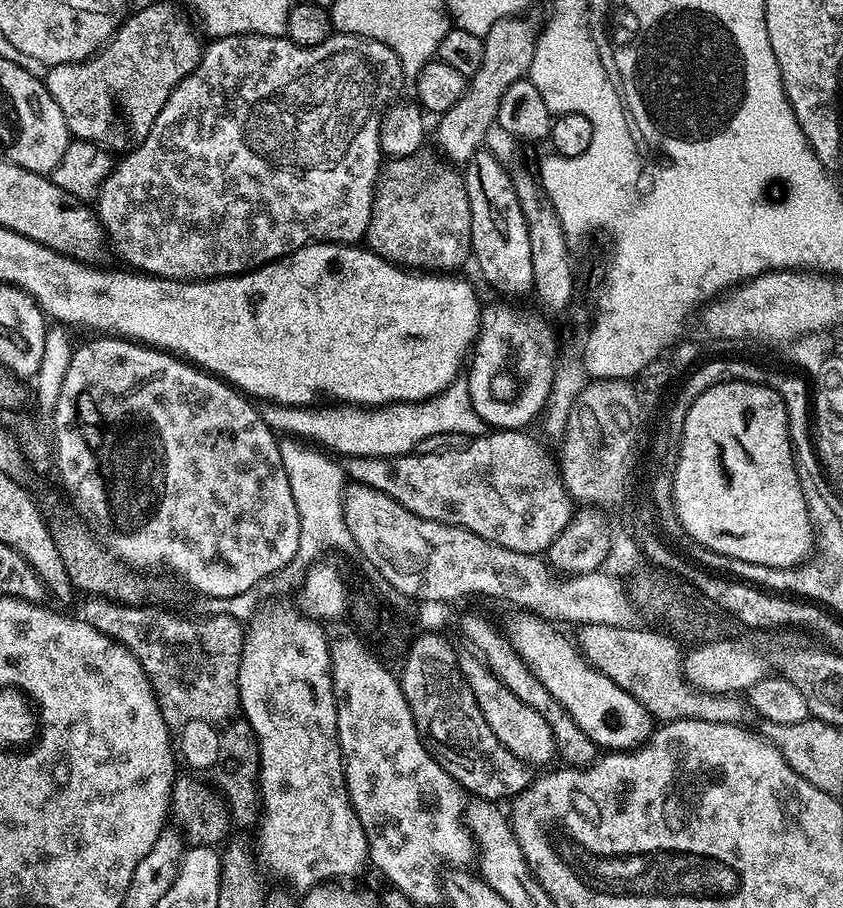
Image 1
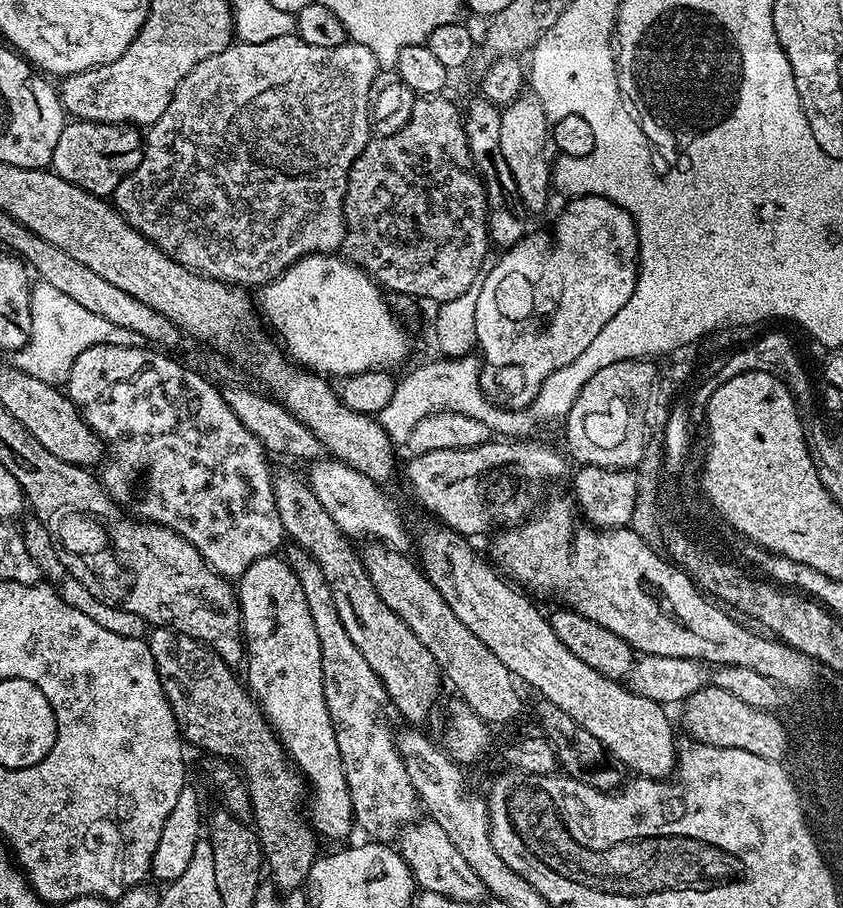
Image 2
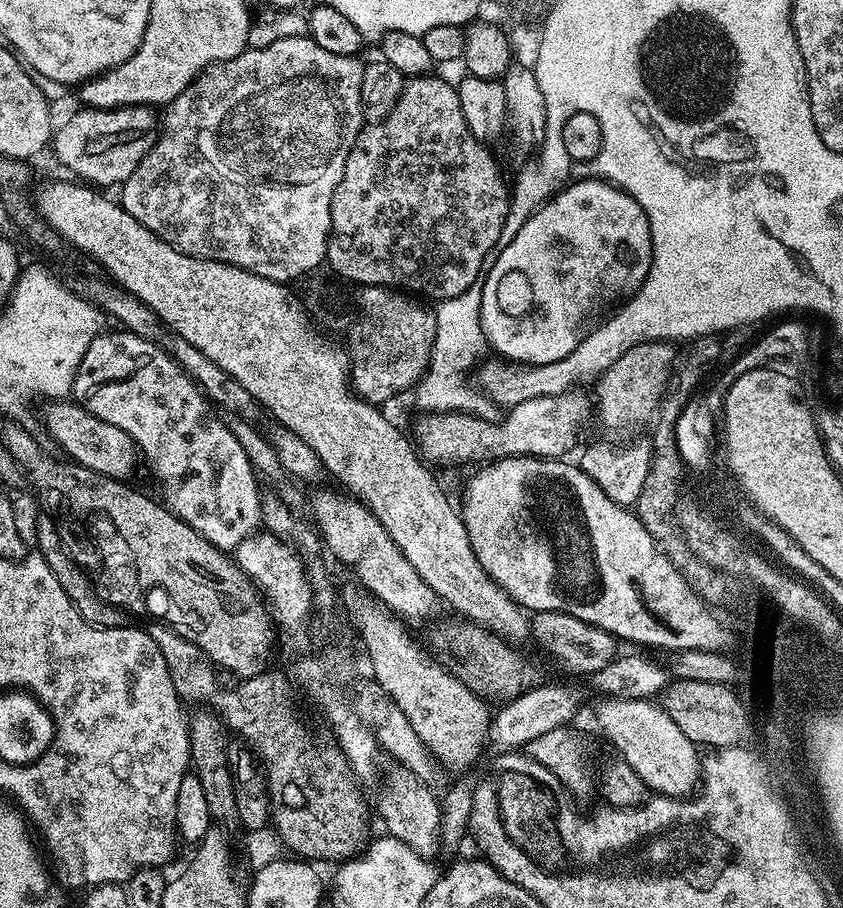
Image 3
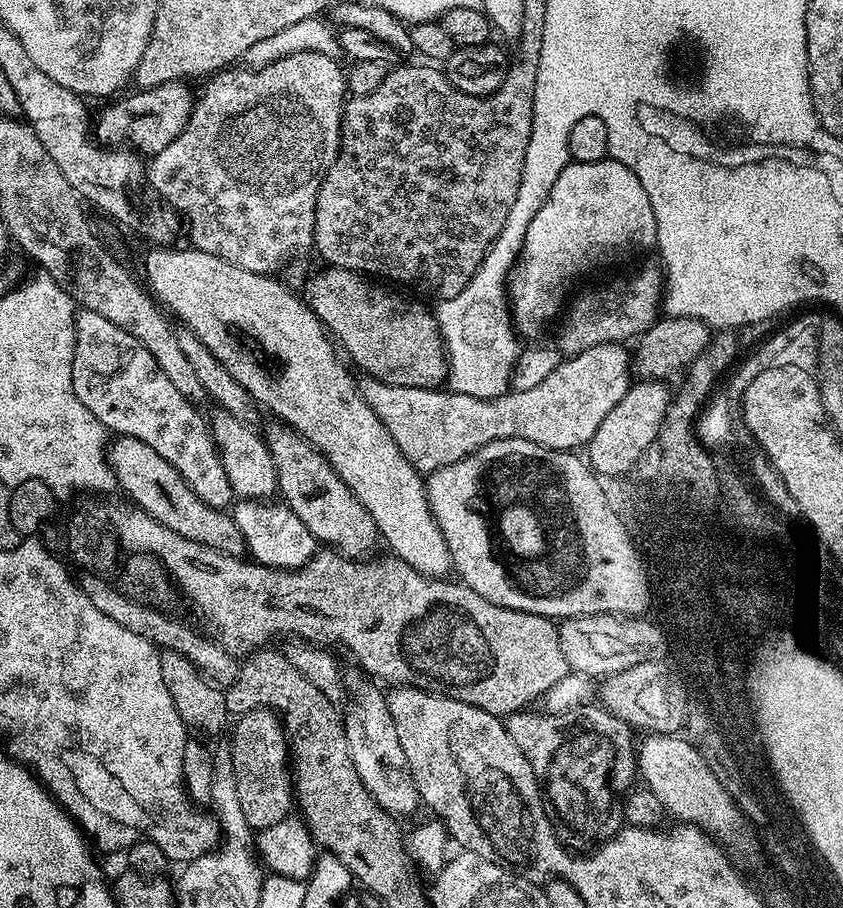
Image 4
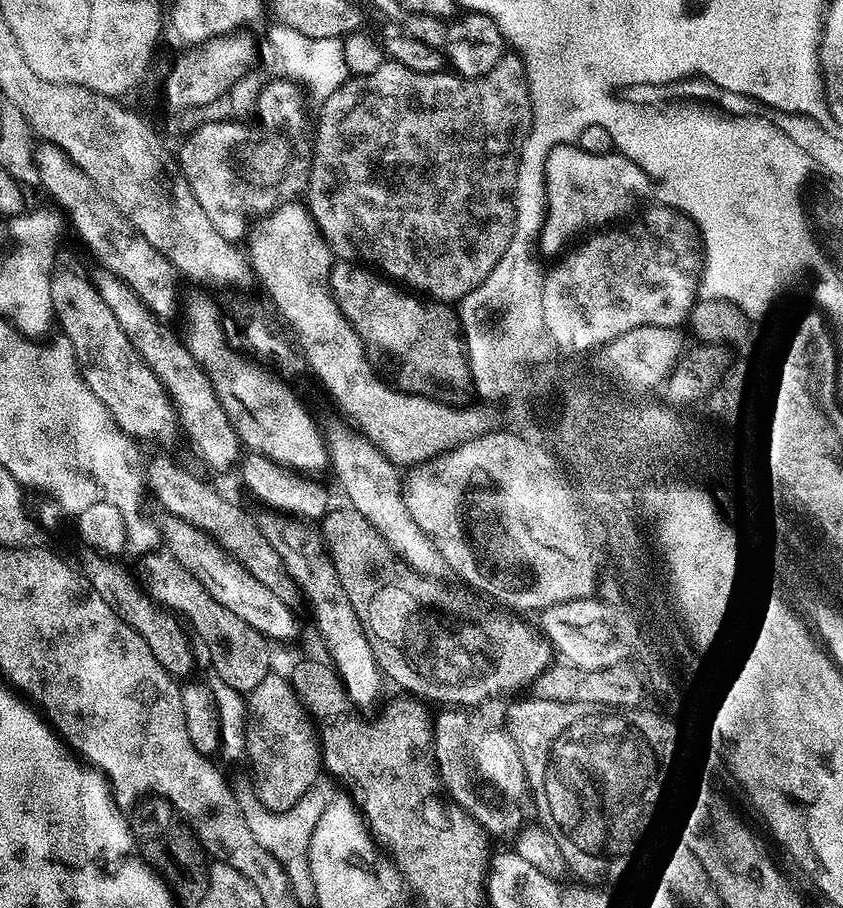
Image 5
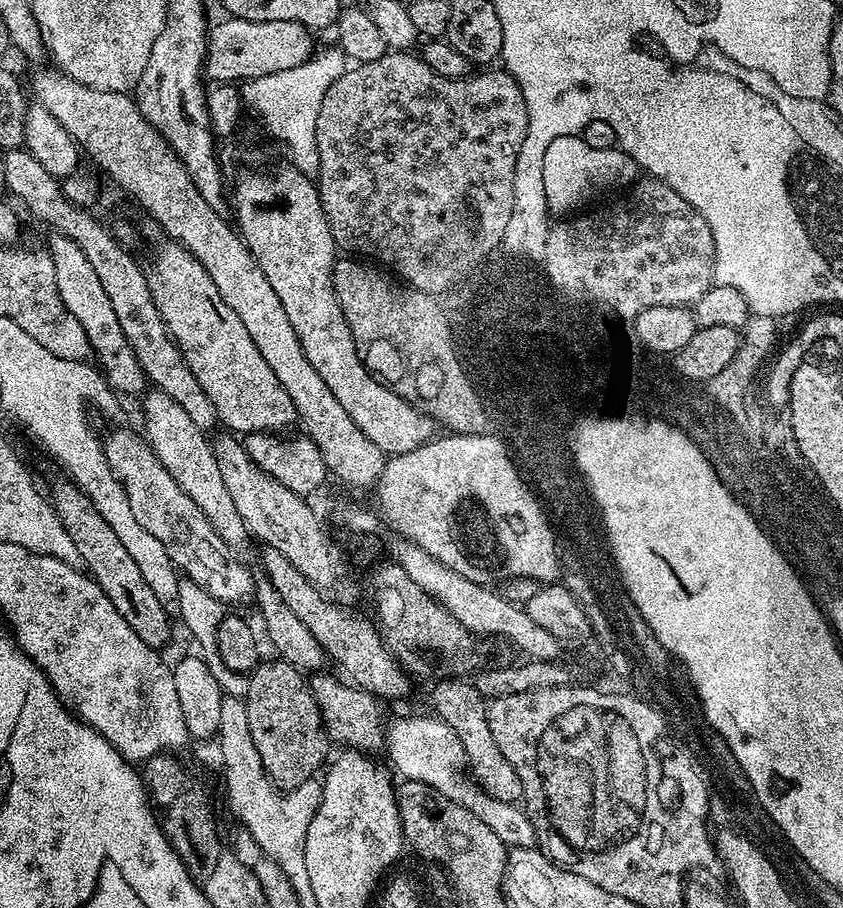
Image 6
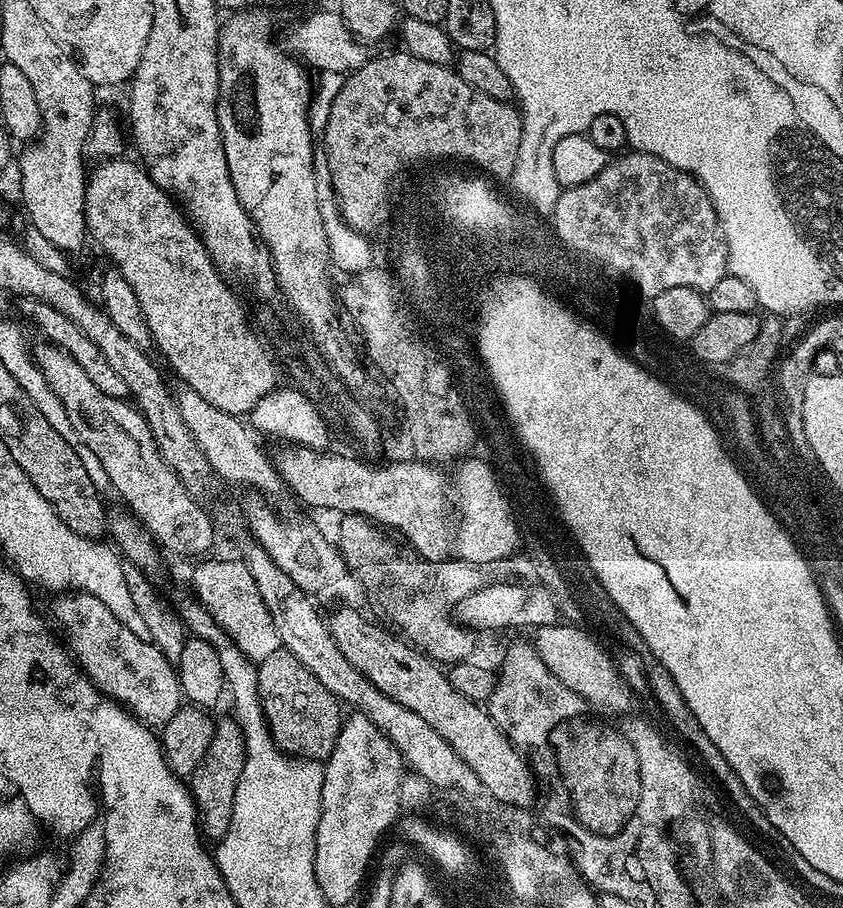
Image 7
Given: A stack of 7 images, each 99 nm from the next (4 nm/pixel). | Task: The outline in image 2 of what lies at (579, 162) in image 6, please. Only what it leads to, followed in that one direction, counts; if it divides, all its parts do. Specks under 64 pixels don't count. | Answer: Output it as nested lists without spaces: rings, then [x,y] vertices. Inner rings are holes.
[[[580,194],[577,197],[557,218],[552,240],[544,232],[525,235],[479,281],[474,326],[479,351],[484,351],[481,388],[498,407],[517,410],[531,405],[546,378],[567,363],[575,363],[582,350],[594,342],[602,326],[634,294],[640,269],[640,239],[634,218],[607,196]]]

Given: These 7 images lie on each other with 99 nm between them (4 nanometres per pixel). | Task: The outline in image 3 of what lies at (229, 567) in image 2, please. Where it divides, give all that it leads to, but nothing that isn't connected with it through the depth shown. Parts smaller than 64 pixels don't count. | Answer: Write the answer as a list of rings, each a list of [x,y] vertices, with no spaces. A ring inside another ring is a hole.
[[[127,330],[116,331],[120,332],[101,331],[94,342],[90,342],[72,383],[75,403],[130,434],[143,459],[144,456],[148,459],[153,474],[164,483],[163,503],[179,520],[198,530],[214,547],[234,550],[261,527],[262,490],[256,486],[258,474],[246,458],[246,450],[242,450],[238,438],[226,430],[223,419],[219,415],[212,416],[204,394],[171,355],[159,348],[159,343],[143,340]]]

